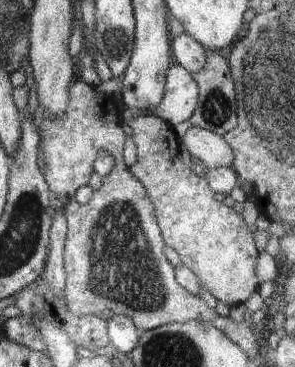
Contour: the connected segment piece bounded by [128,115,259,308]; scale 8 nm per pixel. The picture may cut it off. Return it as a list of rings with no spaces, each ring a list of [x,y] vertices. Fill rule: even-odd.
[[[156,115],[148,117],[133,117],[128,122],[133,132],[133,141],[136,145],[137,159],[134,165],[128,167],[130,175],[138,179],[146,189],[149,199],[155,208],[155,217],[166,245],[178,254],[182,264],[187,266],[202,285],[216,300],[230,308],[244,304],[254,292],[258,291],[259,284],[256,277],[256,263],[259,252],[254,244],[253,234],[248,230],[241,215],[232,207],[214,198],[215,192],[209,187],[205,177],[199,177],[182,161],[179,154],[180,138],[174,132],[173,126]]]

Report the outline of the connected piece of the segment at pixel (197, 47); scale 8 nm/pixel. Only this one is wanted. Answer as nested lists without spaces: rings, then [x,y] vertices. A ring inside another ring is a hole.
[[[184,32],[170,37],[170,46],[174,53],[174,60],[182,65],[189,73],[201,71],[206,62],[207,49],[192,36]]]

